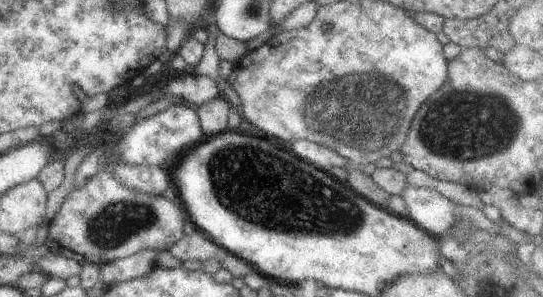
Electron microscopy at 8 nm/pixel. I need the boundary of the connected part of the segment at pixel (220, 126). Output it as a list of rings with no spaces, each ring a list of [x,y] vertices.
[[[222,95],[197,105],[195,113],[201,132],[205,135],[214,135],[228,130],[226,127],[228,112],[230,112],[230,104]]]

